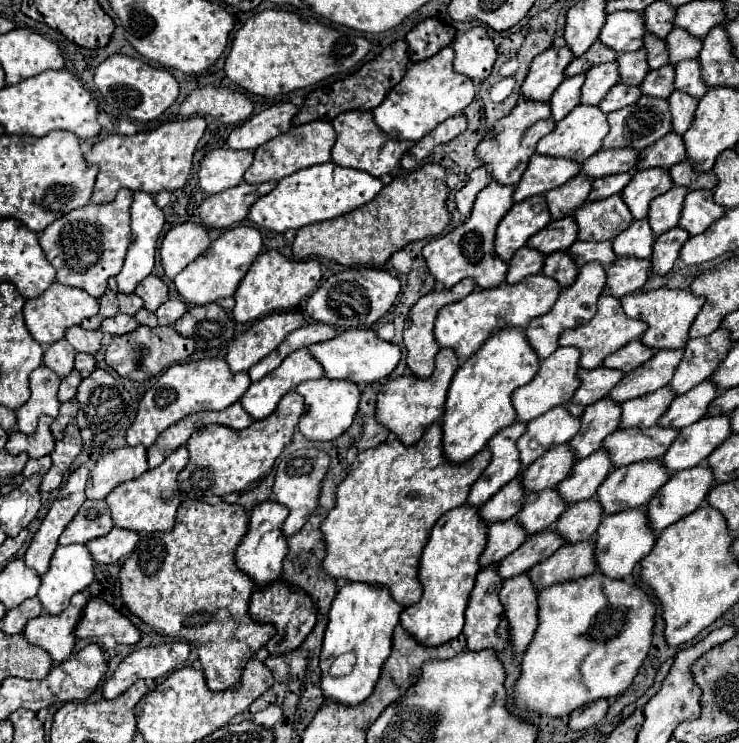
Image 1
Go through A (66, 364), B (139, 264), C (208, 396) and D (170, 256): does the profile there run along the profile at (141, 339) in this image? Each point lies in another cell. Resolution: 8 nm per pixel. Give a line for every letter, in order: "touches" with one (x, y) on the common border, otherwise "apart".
A: apart
B: apart
C: touches (169, 367)
D: apart

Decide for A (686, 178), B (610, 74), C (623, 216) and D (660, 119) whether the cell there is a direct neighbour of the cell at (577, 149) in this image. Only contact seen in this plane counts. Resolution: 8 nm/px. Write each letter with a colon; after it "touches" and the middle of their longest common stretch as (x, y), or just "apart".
A: apart
B: touches (589, 104)
C: apart
D: touches (608, 131)

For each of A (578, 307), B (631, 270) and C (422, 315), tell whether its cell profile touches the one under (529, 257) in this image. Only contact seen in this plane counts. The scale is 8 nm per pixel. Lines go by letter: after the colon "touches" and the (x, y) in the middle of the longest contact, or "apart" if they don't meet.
A: apart
B: apart
C: apart

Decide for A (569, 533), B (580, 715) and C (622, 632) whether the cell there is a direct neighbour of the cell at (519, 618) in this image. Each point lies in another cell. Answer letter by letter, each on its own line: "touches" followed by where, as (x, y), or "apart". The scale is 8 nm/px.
A: apart
B: apart
C: touches (538, 622)

